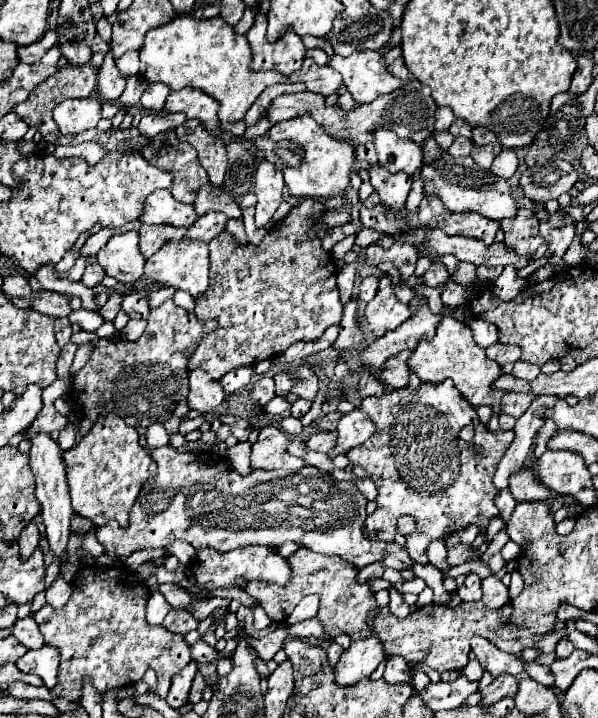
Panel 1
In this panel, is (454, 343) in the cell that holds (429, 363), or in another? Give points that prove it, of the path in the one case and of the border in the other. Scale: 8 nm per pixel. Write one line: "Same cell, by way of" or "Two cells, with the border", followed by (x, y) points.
Same cell, by way of (434, 361)

